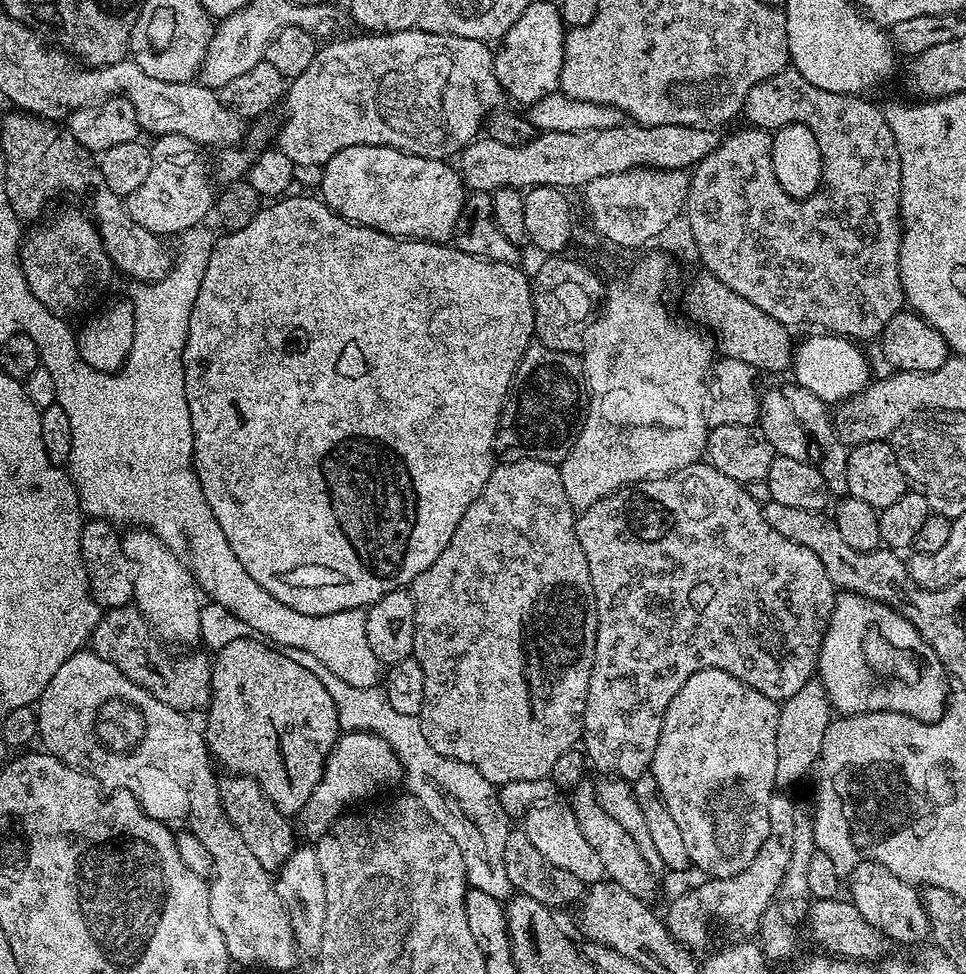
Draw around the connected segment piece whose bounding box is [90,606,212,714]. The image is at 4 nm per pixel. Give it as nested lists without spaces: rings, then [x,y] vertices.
[[[125,606],[109,608],[101,615],[98,626],[94,626],[92,631],[90,648],[98,654],[98,658],[106,658],[106,662],[118,666],[118,670],[122,670],[130,682],[154,694],[158,702],[166,702],[166,706],[185,714],[192,714],[195,708],[203,709],[212,694],[212,665],[209,657],[196,652],[189,660],[176,660],[172,664],[159,643],[161,641],[139,610],[135,606]]]

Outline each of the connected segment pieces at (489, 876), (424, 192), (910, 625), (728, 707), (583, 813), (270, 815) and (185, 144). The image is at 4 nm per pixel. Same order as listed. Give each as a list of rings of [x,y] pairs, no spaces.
[[[286,646],[282,650],[286,654],[286,658],[290,658],[292,661],[298,662],[298,666],[310,670],[310,674],[314,674],[314,678],[318,678],[318,682],[322,682],[322,686],[326,686],[326,692],[330,694],[330,698],[334,698],[334,704],[338,710],[338,720],[344,732],[372,732],[392,747],[402,769],[403,783],[408,783],[407,791],[416,796],[418,802],[422,802],[422,806],[430,814],[430,818],[434,818],[434,822],[443,824],[446,834],[450,834],[450,838],[454,838],[454,842],[458,842],[458,850],[462,850],[462,858],[468,871],[469,885],[482,890],[482,894],[490,894],[490,898],[495,900],[501,902],[511,900],[514,889],[510,878],[506,878],[506,866],[502,862],[502,850],[506,850],[506,838],[510,831],[510,825],[508,825],[510,817],[503,812],[497,785],[482,778],[482,774],[478,774],[478,770],[474,770],[474,766],[438,754],[438,750],[434,750],[434,746],[430,746],[430,742],[426,742],[426,734],[422,734],[419,719],[410,714],[398,714],[398,710],[394,710],[394,706],[390,706],[390,698],[386,698],[383,687],[350,686],[350,682],[344,682],[342,678],[338,678],[338,674],[334,674],[334,670],[322,666],[322,662],[318,658],[314,658],[314,654],[310,654],[306,650],[297,650],[295,646]]]
[[[346,146],[334,154],[324,165],[320,176],[320,192],[325,204],[340,213],[343,220],[361,224],[391,236],[410,240],[448,242],[453,239],[456,224],[464,210],[466,185],[451,163],[400,152],[396,148],[382,146]]]
[[[841,591],[820,647],[818,679],[828,692],[833,709],[844,716],[857,716],[863,712],[901,712],[915,720],[935,722],[944,715],[950,700],[949,677],[938,654],[924,640],[915,623],[891,606],[891,603],[869,599],[857,592]]]
[[[707,668],[701,672],[690,674],[690,678],[686,678],[682,690],[678,690],[678,694],[674,694],[674,702],[670,702],[670,706],[666,710],[662,722],[662,734],[658,738],[658,746],[654,750],[650,774],[658,782],[660,793],[670,810],[671,816],[674,817],[674,822],[678,822],[678,831],[682,833],[682,839],[686,841],[686,850],[691,867],[693,869],[695,867],[701,868],[705,872],[703,874],[705,877],[730,878],[740,871],[746,870],[750,866],[750,862],[754,860],[758,850],[761,849],[762,842],[766,841],[770,823],[767,807],[776,788],[775,767],[778,765],[778,754],[782,751],[781,745],[776,745],[776,739],[781,739],[782,736],[778,726],[779,713],[780,704],[777,701],[766,698],[766,694],[746,686],[738,678],[734,678],[717,668]]]
[[[586,778],[577,788],[571,789],[570,796],[572,796],[570,807],[578,822],[578,830],[582,830],[586,842],[590,842],[591,848],[594,849],[594,854],[598,854],[605,877],[625,890],[630,890],[634,898],[645,902],[651,901],[650,898],[656,890],[657,873],[652,872],[650,866],[646,866],[646,858],[642,858],[638,842],[634,842],[634,838],[630,838],[630,834],[626,834],[626,830],[622,830],[622,826],[618,826],[618,822],[614,822],[614,818],[610,818],[606,810],[602,810],[596,797],[596,784]]]
[[[235,775],[227,778],[220,784],[220,800],[228,821],[238,830],[239,837],[249,847],[250,854],[262,862],[269,874],[275,873],[287,863],[297,847],[298,841],[292,837],[293,821],[279,812],[276,804],[266,798],[264,791],[249,776]]]
[[[182,134],[156,136],[151,145],[150,174],[146,182],[124,200],[128,217],[138,226],[155,232],[161,238],[175,237],[188,228],[197,227],[207,212],[214,208],[214,187],[208,177],[208,164],[204,161],[201,145]]]

